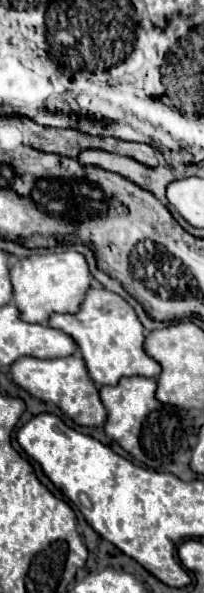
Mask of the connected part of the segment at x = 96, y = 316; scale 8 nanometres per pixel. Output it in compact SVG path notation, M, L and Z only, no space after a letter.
M91 287L79 313L73 315L55 313L51 315L49 325L65 331L75 339L75 343L79 345L79 353L83 355L85 365L89 369L89 377L97 385L117 385L121 377L135 377L135 375L157 379L161 373L161 365L153 357L149 357L143 349L145 327L141 325L135 309L117 293Z

